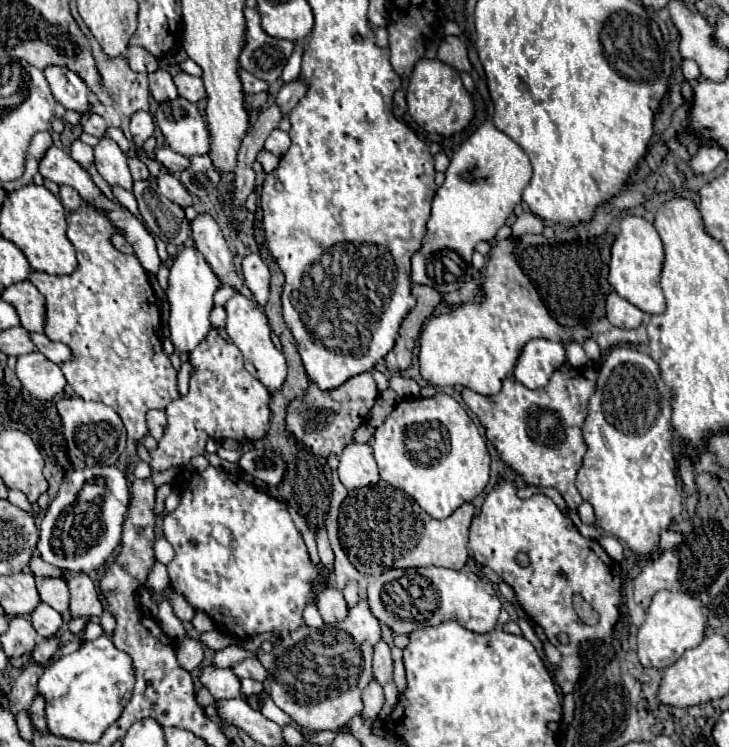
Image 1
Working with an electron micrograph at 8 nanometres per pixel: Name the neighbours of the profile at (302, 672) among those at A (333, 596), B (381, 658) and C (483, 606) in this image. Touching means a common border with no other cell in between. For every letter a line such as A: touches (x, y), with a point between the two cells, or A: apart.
A: touches (340, 621)
B: touches (372, 658)
C: touches (371, 611)

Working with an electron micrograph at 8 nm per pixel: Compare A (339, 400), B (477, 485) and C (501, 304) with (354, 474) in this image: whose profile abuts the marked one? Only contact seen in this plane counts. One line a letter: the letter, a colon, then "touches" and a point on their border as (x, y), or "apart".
A: touches (344, 447)
B: touches (375, 461)
C: apart

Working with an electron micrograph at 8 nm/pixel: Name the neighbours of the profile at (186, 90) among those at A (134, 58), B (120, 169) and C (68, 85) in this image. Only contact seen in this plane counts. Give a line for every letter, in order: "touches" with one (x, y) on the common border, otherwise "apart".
A: apart
B: apart
C: apart

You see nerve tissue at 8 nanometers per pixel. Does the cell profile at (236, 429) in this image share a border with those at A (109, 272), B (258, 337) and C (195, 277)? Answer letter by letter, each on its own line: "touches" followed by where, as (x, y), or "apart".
A: touches (172, 401)
B: touches (246, 367)
C: touches (202, 341)

